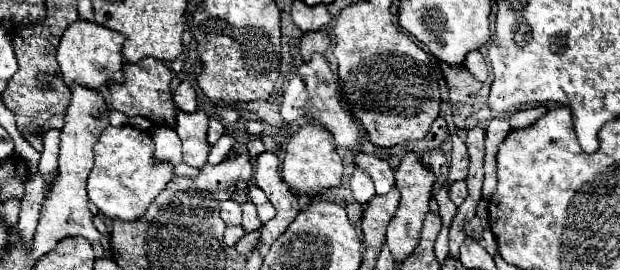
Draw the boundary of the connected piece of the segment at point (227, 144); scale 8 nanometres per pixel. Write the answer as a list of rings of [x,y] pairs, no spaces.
[[[223,135],[223,137],[211,147],[211,153],[209,153],[207,161],[209,161],[209,163],[221,163],[221,161],[227,157],[227,153],[231,151],[233,143],[235,143],[235,141],[233,141],[231,135]]]

